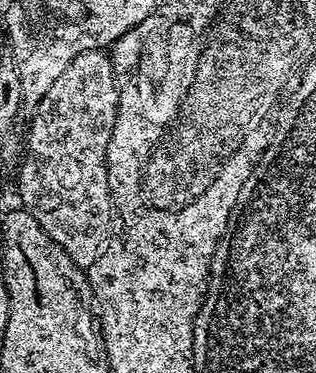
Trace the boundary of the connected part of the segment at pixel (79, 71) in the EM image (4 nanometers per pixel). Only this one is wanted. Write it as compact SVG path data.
M92 49L86 53L81 53L75 59L71 59L71 67L67 67L67 71L63 71L63 75L59 75L59 79L55 79L51 91L47 91L47 95L43 95L43 99L37 104L37 108L32 110L33 122L29 125L29 133L27 129L27 144L23 149L23 160L20 162L20 165L22 164L21 174L17 177L17 189L21 192L20 204L31 215L35 215L35 223L39 223L39 227L43 227L43 231L47 231L47 235L51 235L51 239L55 239L55 243L59 243L59 247L63 247L63 251L67 251L67 255L71 255L71 259L77 264L77 268L86 271L93 266L95 259L99 259L101 252L110 244L109 232L113 229L113 221L115 225L113 196L111 195L109 172L107 171L107 147L111 143L111 135L115 131L117 109L120 105L121 91L113 70L112 56L105 49Z

